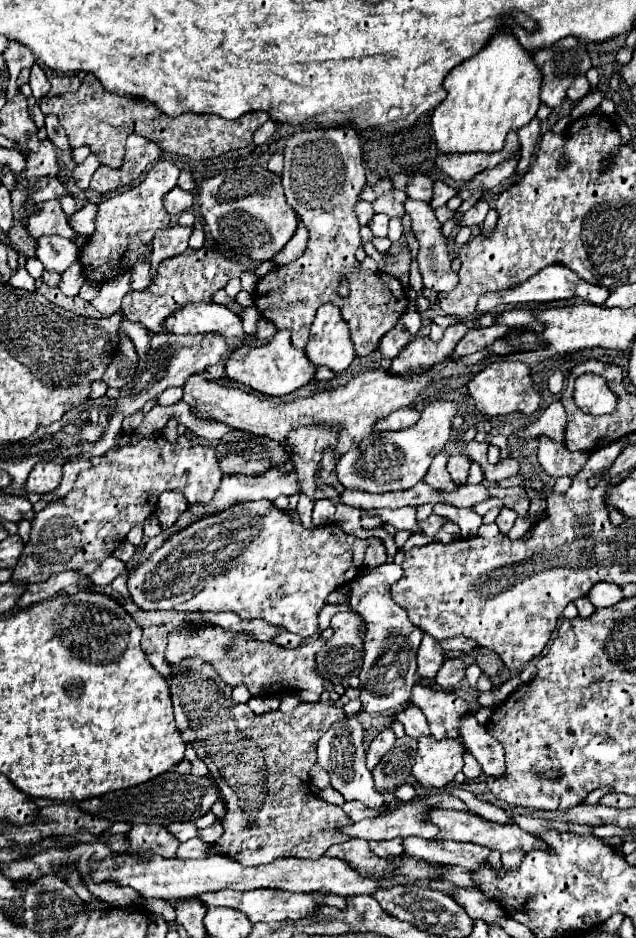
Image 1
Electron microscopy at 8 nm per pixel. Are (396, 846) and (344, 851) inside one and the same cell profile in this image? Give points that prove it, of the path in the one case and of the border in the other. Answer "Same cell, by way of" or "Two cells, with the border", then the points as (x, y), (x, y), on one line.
Two cells, with the border (369, 841), (370, 849), (377, 856), (379, 856), (379, 858), (393, 860)

